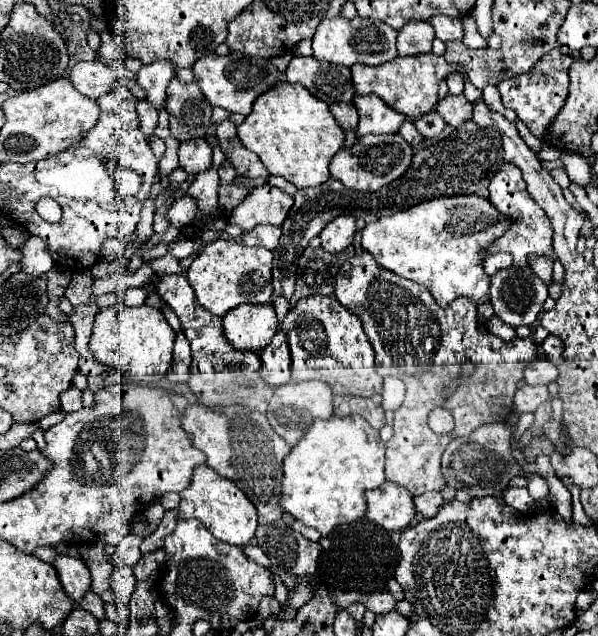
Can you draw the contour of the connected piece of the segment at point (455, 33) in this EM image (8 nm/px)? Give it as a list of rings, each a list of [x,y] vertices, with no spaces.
[[[434,16],[434,20],[430,20],[430,24],[434,26],[436,38],[440,38],[442,42],[448,40],[462,40],[462,22],[460,20],[450,20],[448,16]]]

